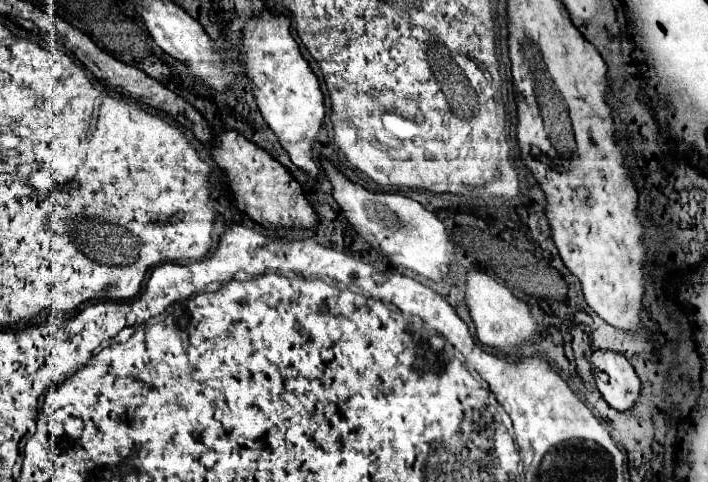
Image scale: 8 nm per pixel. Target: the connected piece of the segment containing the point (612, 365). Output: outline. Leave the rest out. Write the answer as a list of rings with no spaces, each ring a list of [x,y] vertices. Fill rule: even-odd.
[[[595,350],[591,354],[591,372],[599,392],[615,410],[629,410],[637,402],[641,382],[625,356],[611,350]]]

